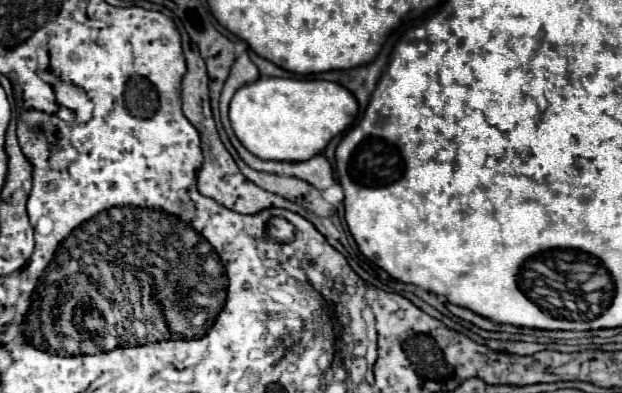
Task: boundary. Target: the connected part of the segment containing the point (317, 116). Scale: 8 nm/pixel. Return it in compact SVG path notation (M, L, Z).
M260 77L252 85L240 87L230 101L230 123L240 143L260 159L270 161L306 161L326 149L332 137L340 135L350 127L358 115L358 103L354 95L338 83L320 79L280 79Z

